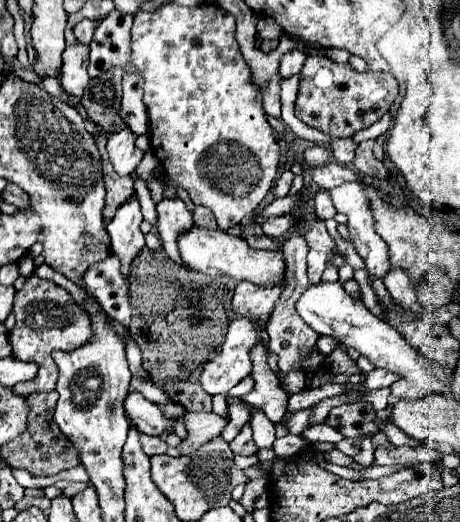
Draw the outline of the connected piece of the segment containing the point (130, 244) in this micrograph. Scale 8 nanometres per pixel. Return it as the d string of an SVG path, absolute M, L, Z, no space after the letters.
M131 195L131 199L127 199L123 207L117 209L113 221L107 225L107 233L111 237L111 249L115 255L119 255L123 263L123 275L129 273L129 263L145 245L141 223L143 223L143 215L141 215L139 199L137 195Z

